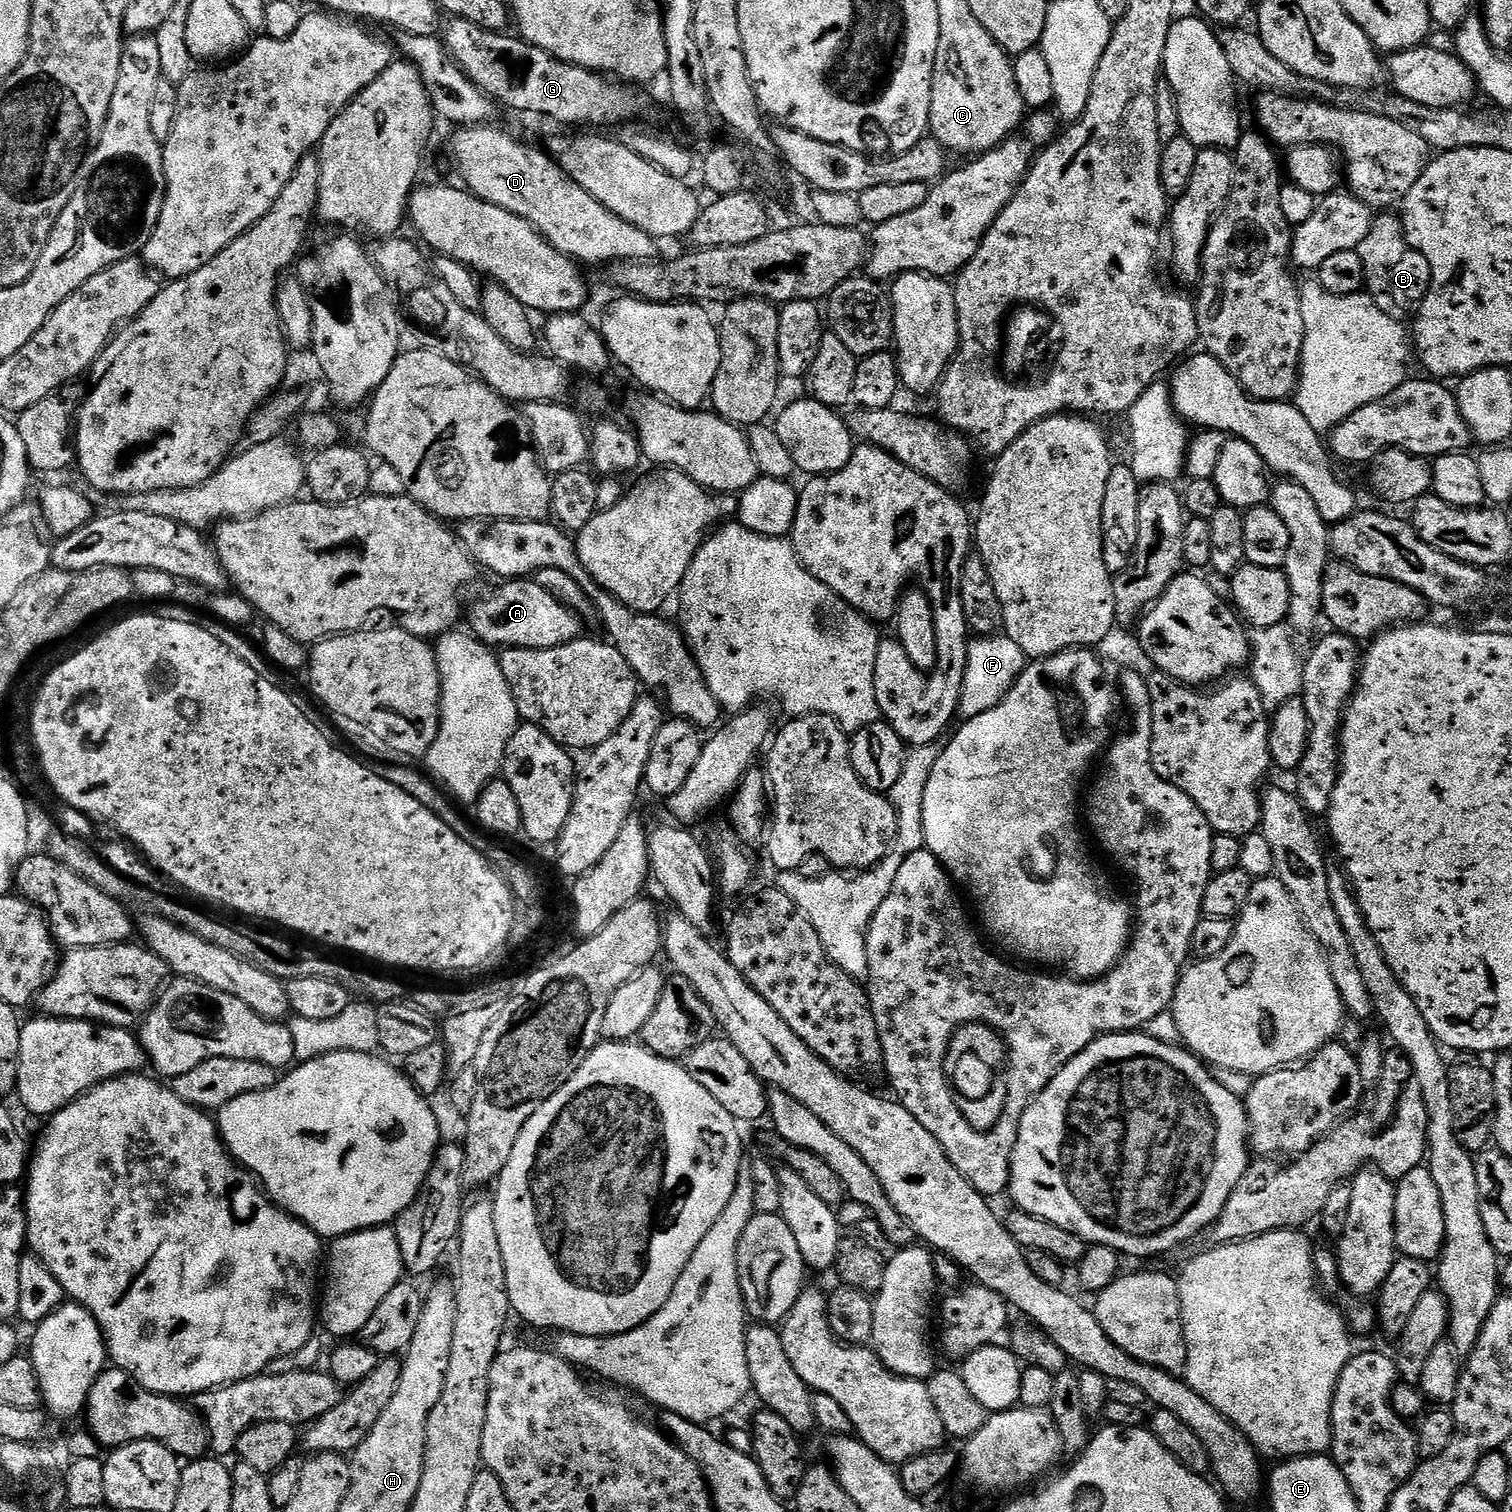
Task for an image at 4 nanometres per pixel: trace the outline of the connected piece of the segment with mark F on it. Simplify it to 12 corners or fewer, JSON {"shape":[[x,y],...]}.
{"shape":[[1007,634],[976,636],[962,657],[960,711],[994,710],[1024,673]]}

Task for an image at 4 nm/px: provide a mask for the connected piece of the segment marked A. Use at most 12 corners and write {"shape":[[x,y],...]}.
{"shape":[[505,579],[472,609],[496,650],[557,648],[582,621],[535,579]]}

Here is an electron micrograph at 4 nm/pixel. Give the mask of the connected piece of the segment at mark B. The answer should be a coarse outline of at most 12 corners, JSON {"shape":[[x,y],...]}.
{"shape":[[1380,214],[1356,247],[1367,295],[1392,319],[1419,309],[1430,262],[1399,215]]}

